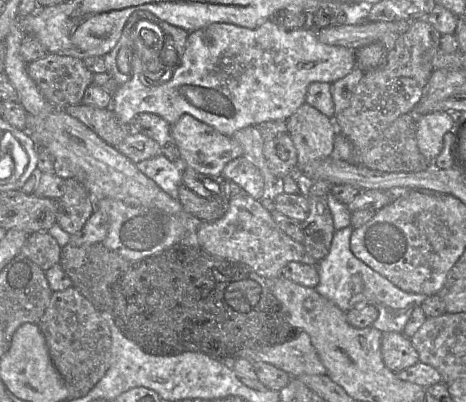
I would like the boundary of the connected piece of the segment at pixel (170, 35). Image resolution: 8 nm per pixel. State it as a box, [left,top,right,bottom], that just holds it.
[152,16,189,70]

